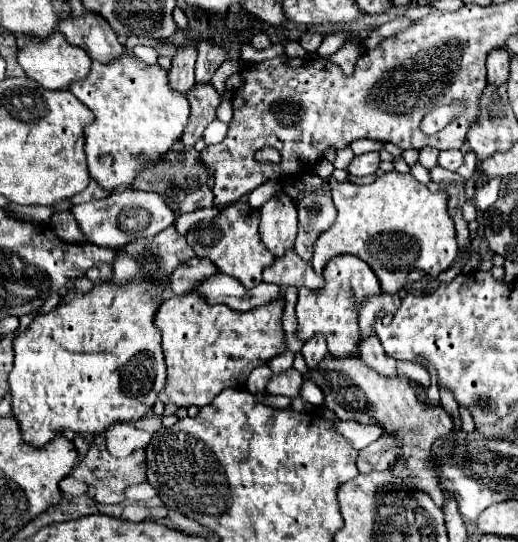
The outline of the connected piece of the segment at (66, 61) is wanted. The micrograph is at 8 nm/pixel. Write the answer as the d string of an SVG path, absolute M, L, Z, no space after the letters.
M53 31L49 37L39 39L35 35L25 35L23 47L17 49L17 63L23 67L25 75L35 79L41 87L57 91L57 89L69 89L69 85L77 79L85 79L91 69L91 59L85 49L75 47L67 43L65 35L61 31Z

